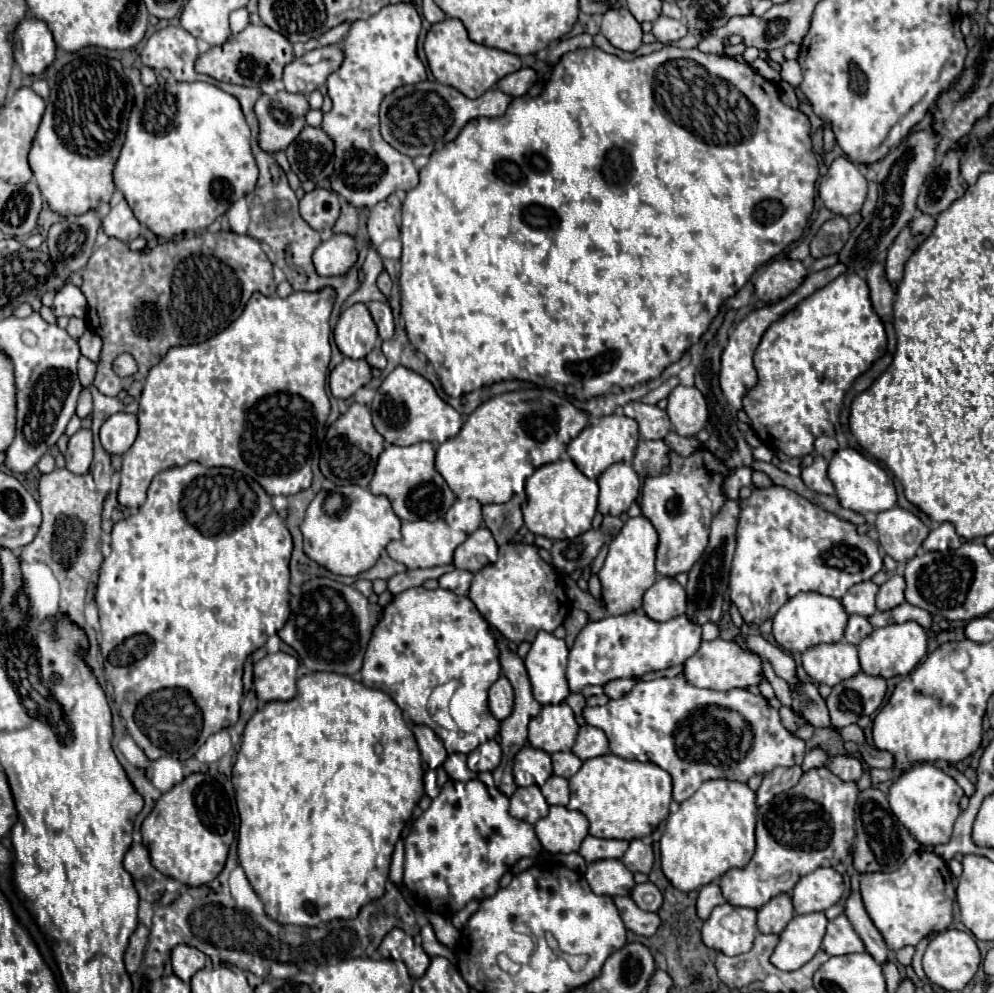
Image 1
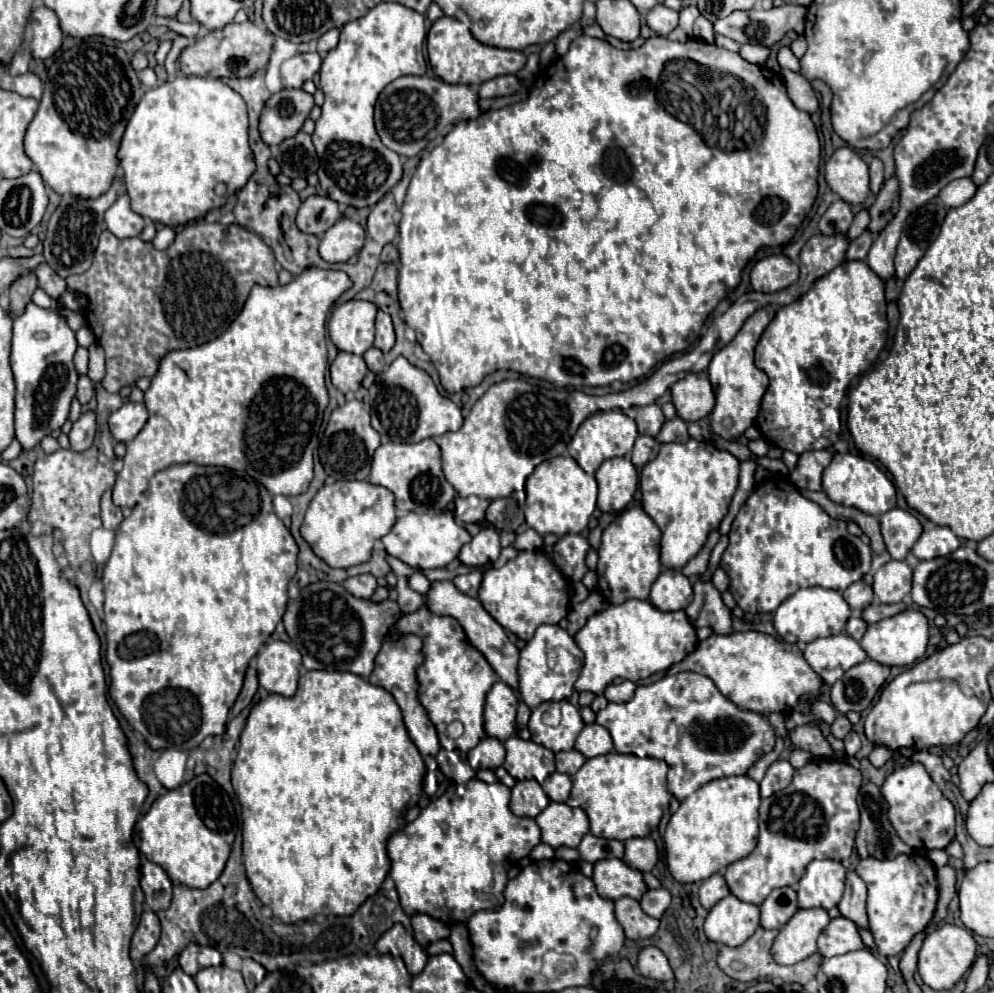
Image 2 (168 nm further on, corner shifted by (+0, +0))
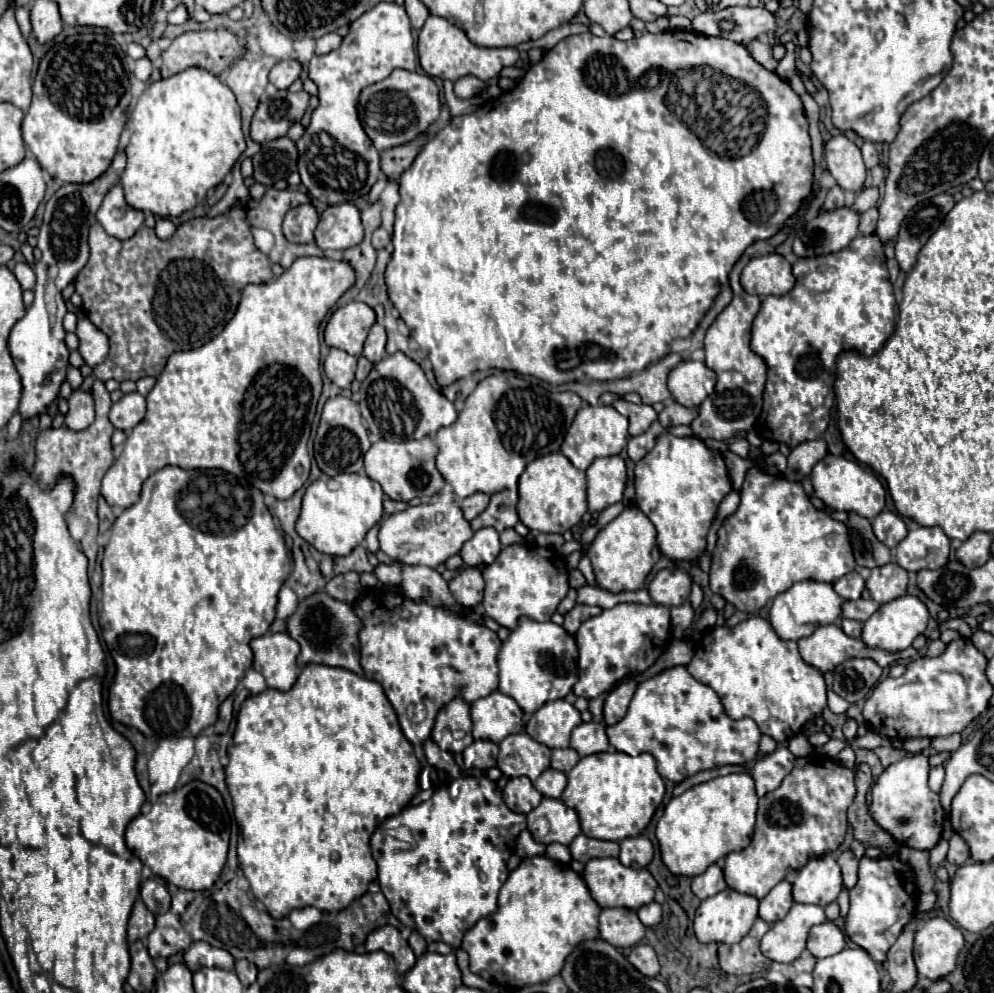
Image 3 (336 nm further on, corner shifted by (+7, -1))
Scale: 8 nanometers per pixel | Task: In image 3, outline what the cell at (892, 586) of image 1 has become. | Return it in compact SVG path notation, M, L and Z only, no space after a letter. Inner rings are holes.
M885 564L871 570L871 576L867 578L867 590L871 592L871 598L875 602L885 604L905 594L907 580L909 572L905 568L901 568L899 564Z

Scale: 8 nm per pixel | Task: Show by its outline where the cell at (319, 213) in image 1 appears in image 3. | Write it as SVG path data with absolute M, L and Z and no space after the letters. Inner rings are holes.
M307 202L287 212L283 220L283 234L293 244L309 244L313 242L313 232L319 222L317 208Z

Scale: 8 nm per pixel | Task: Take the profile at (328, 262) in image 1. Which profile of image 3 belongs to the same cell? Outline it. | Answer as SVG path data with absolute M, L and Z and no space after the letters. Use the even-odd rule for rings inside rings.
M345 202L329 206L315 230L315 242L321 250L347 250L363 240L363 224L359 210Z

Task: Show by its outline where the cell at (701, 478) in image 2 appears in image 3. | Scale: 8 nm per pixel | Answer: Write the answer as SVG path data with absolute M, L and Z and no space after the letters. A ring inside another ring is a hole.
M669 432L657 436L653 450L635 464L635 492L637 492L637 506L641 512L653 522L657 530L657 546L663 556L671 560L697 560L707 544L707 532L715 518L719 502L733 490L725 462L705 446L703 440L691 438L677 438Z

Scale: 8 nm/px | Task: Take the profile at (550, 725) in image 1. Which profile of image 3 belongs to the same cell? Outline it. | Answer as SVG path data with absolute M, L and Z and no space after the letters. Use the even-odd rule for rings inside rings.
M567 700L541 706L527 722L527 734L547 748L567 748L573 728L581 724L581 714Z

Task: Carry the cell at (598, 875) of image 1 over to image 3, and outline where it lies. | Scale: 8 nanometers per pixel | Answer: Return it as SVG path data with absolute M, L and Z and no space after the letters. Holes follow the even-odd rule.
M595 858L585 864L583 880L591 892L591 896L597 900L601 908L611 908L611 906L623 906L637 910L643 904L649 904L653 900L653 890L657 886L655 878L645 870L633 870L623 866L617 858Z

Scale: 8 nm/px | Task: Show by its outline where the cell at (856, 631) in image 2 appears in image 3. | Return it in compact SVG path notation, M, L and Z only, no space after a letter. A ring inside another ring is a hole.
M843 618L841 620L841 628L843 628L843 632L847 634L847 636L851 636L851 638L859 638L861 636L861 622L855 622L855 620L847 620L847 618Z

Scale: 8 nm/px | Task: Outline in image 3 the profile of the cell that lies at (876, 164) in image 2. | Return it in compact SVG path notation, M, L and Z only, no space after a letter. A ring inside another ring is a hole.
M865 142L863 146L861 146L861 154L863 154L863 162L865 162L865 166L867 166L867 170L871 170L873 166L877 166L879 164L879 152L877 152L877 148L873 146L873 142Z

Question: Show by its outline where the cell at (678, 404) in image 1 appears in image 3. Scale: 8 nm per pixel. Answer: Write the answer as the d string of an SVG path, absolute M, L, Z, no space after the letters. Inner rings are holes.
M681 362L669 372L669 392L681 406L701 406L715 388L715 372L703 362Z

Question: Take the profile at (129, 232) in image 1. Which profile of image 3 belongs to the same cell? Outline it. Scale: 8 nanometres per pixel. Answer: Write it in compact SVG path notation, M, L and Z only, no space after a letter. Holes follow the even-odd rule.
M117 184L107 192L101 208L97 210L97 220L109 236L127 240L143 224L143 212L127 206L127 202L123 198L123 190Z

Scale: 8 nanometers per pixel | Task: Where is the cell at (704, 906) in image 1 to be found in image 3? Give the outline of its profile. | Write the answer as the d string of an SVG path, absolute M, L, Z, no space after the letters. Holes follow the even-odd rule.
M717 864L709 866L703 874L695 876L695 878L691 880L691 890L693 890L693 894L695 894L699 900L711 898L711 896L719 894L719 892L725 890L725 888L727 888L727 884L725 884L723 872L721 872L721 868L719 868Z

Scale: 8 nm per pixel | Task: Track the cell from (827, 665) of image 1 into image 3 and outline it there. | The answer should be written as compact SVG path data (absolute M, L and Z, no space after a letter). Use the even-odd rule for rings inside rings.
M837 624L829 626L819 626L811 636L801 638L799 642L799 652L809 666L817 666L821 674L833 672L841 662L847 662L849 658L873 658L879 666L889 666L893 660L901 658L915 658L917 650L907 648L903 652L885 652L885 650L871 650L867 648L861 640L849 638Z

